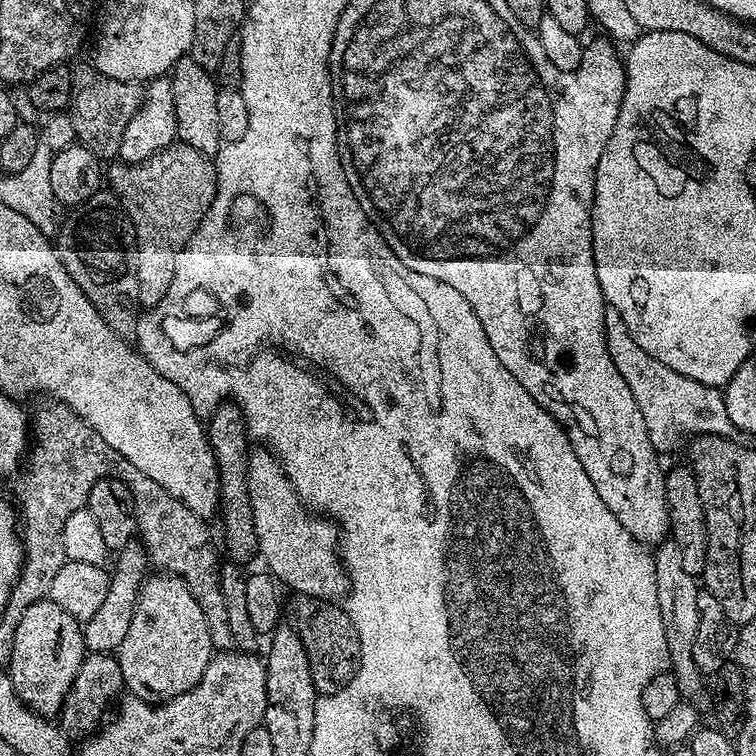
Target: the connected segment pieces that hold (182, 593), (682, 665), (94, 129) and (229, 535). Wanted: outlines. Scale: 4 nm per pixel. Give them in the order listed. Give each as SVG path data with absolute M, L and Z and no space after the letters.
M149 575L140 587L134 618L130 618L130 630L126 630L126 638L122 638L122 646L118 650L125 689L131 695L149 702L172 700L180 692L198 686L213 655L210 626L206 626L206 614L202 614L202 606L194 602L194 594L190 594L187 586L176 576Z
M665 538L661 544L655 545L654 559L654 586L656 587L656 612L662 614L662 630L666 630L666 646L670 671L678 682L681 697L696 698L700 692L702 673L692 657L694 638L698 635L698 594L702 591L697 577L690 575L682 567L682 553L670 538Z
M92 62L80 64L77 68L73 67L71 82L70 115L74 122L77 141L90 149L101 162L119 157L122 134L126 134L130 118L134 118L134 114L140 108L141 85L118 82L118 78L106 78L106 74L99 72Z
M225 402L212 413L206 424L208 441L218 466L220 479L220 503L218 517L224 523L224 544L233 561L245 562L257 555L256 535L254 534L254 514L250 510L248 493L248 454L250 437L244 426L244 415L240 405Z

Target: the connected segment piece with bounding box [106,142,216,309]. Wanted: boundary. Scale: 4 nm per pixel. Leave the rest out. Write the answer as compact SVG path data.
M179 142L166 146L141 164L116 162L112 166L106 172L107 183L112 183L111 191L136 232L138 300L145 309L154 308L170 290L178 254L190 242L214 202L216 166L209 157Z

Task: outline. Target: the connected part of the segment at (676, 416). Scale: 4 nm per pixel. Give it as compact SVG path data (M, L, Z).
M605 307L604 333L606 350L610 350L610 362L614 362L618 374L626 378L626 386L630 386L634 402L638 402L638 410L642 410L642 419L646 422L650 442L655 446L657 453L664 454L675 446L676 432L689 432L689 437L692 438L733 435L734 429L730 422L730 414L726 414L726 402L721 389L711 388L702 382L694 382L694 378L686 378L686 374L670 370L666 362L650 358L650 354L646 354L646 350L642 350L642 346L634 342L618 310Z

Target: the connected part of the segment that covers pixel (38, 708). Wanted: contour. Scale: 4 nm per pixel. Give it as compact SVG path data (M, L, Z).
M55 599L39 600L22 614L18 630L14 630L14 646L6 665L6 675L12 680L20 701L31 712L56 718L85 655L81 621L66 614Z

